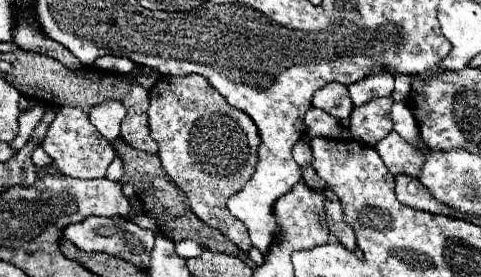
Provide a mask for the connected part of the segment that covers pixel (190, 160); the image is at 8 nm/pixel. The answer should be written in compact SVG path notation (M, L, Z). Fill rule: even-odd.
M162 75L150 89L148 121L150 121L150 135L158 143L158 157L162 161L162 167L170 175L170 179L186 193L190 209L210 227L220 229L232 243L240 245L240 249L250 251L252 243L248 237L248 229L240 219L232 217L232 213L226 207L226 201L232 193L240 191L248 183L248 179L256 169L260 137L252 119L244 111L238 111L232 105L228 105L226 99L202 75L186 75L186 77Z

